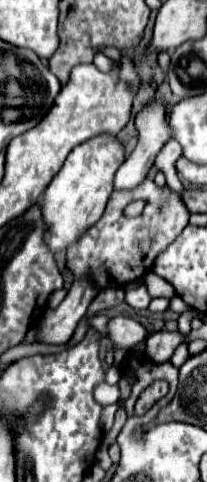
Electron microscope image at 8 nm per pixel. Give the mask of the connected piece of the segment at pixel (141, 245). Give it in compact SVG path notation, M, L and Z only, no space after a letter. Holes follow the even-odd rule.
M145 180L133 192L113 192L107 208L97 224L93 224L81 238L67 250L67 266L75 276L91 274L97 288L117 288L131 280L139 280L151 270L155 256L171 244L177 234L187 226L189 212L175 192L161 190L153 180ZM133 200L145 200L145 208L139 216L125 216L125 208Z

